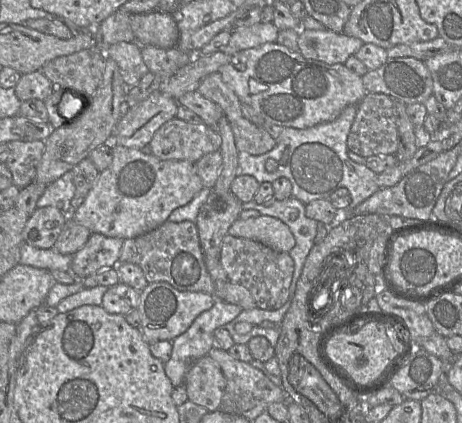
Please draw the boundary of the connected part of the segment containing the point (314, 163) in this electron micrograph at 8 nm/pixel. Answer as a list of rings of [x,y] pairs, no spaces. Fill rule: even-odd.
[[[357,104],[348,105],[336,119],[305,129],[284,127],[276,139],[275,147],[267,153],[251,155],[238,152],[237,175],[251,175],[259,183],[272,183],[280,177],[286,177],[292,184],[292,196],[304,204],[317,199],[329,199],[337,189],[346,188],[351,201],[346,209],[339,210],[338,221],[353,216],[354,208],[380,189],[377,185],[378,174],[347,155],[347,138],[357,109]],[[268,159],[276,161],[276,170],[267,171],[265,164]]]

